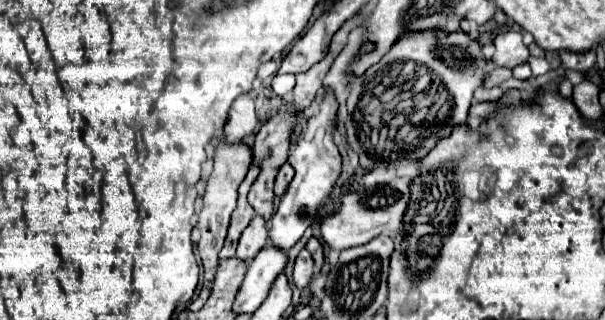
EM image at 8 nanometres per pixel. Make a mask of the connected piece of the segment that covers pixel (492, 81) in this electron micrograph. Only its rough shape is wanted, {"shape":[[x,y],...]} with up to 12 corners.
{"shape":[[491,68],[485,88],[495,88],[511,78],[509,68]]}

